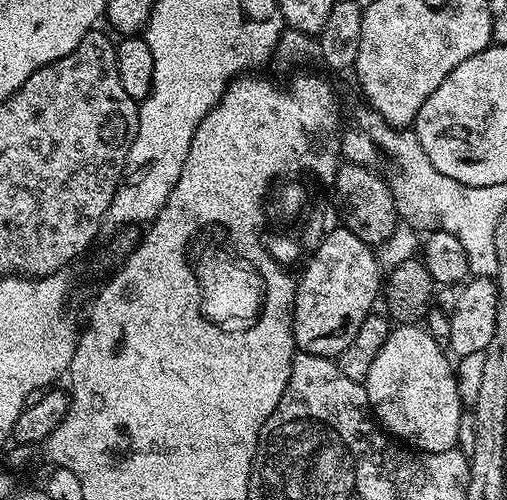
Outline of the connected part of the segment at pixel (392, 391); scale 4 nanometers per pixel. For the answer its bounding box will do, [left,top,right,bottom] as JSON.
[364,325,464,453]

